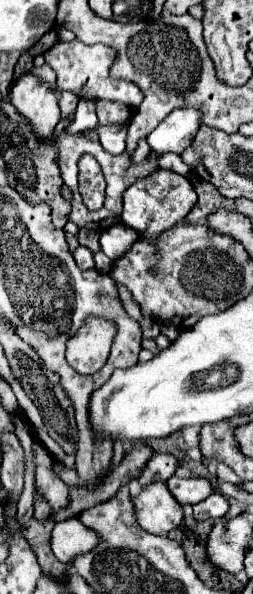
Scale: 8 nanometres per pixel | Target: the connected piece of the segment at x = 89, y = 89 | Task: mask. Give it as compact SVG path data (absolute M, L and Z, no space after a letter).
M79 40L73 42L57 42L49 52L45 52L45 62L57 72L57 86L59 90L71 90L79 98L87 100L117 100L127 106L139 106L143 102L143 92L137 88L137 84L131 84L129 80L111 78L109 70L113 62L117 60L117 52L105 44L93 44L87 46Z

